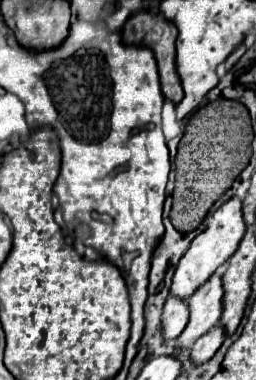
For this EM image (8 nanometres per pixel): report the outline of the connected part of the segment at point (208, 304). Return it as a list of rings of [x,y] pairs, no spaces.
[[[214,273],[202,287],[194,291],[194,295],[188,299],[190,305],[190,321],[182,335],[176,339],[180,347],[192,347],[198,337],[204,335],[204,331],[210,331],[220,317],[222,317],[222,297],[224,297],[224,287],[222,287],[222,275]]]

